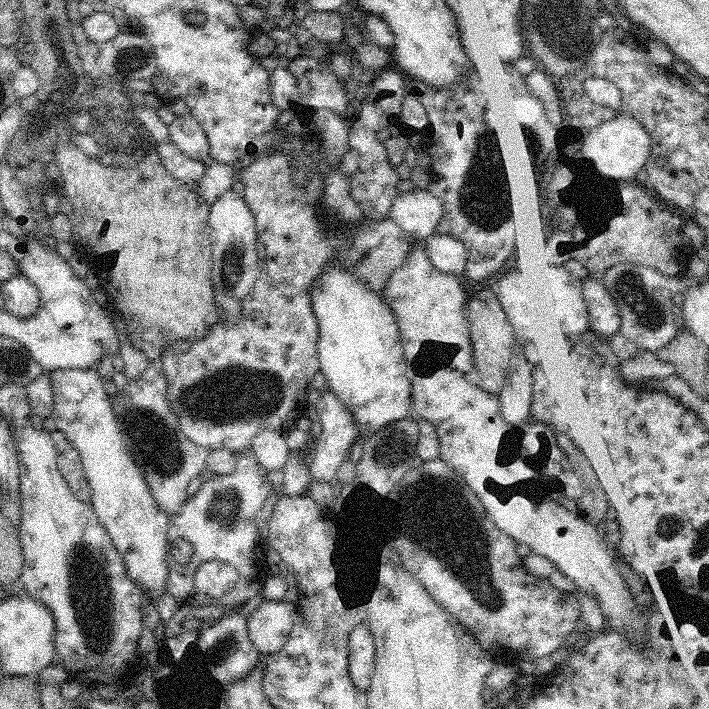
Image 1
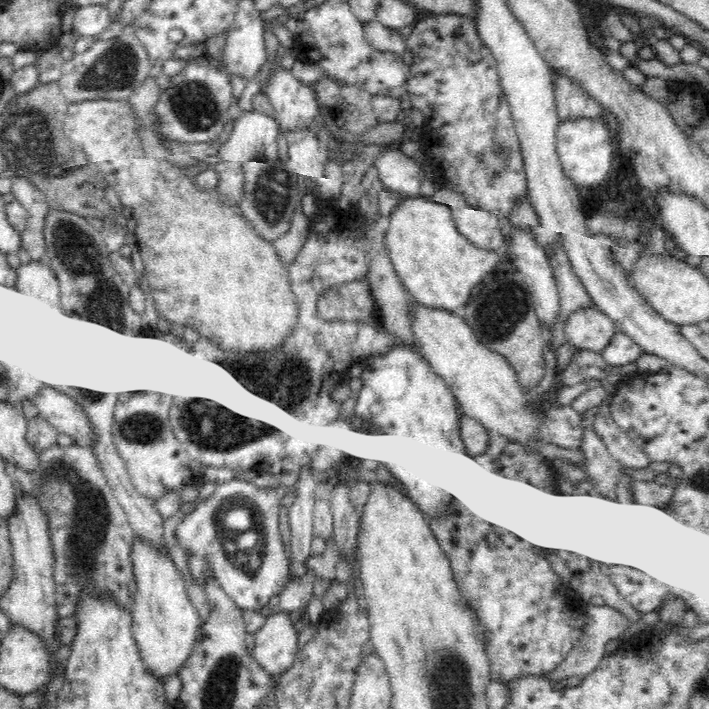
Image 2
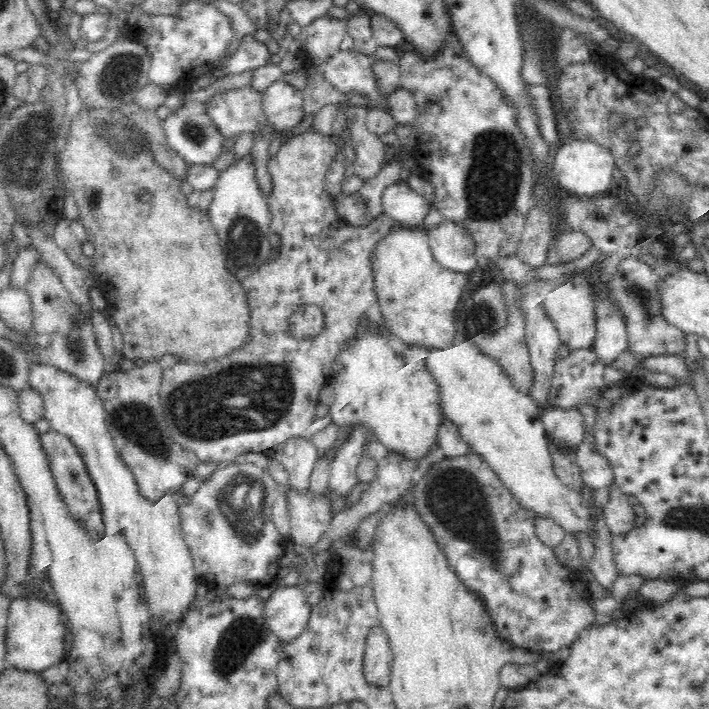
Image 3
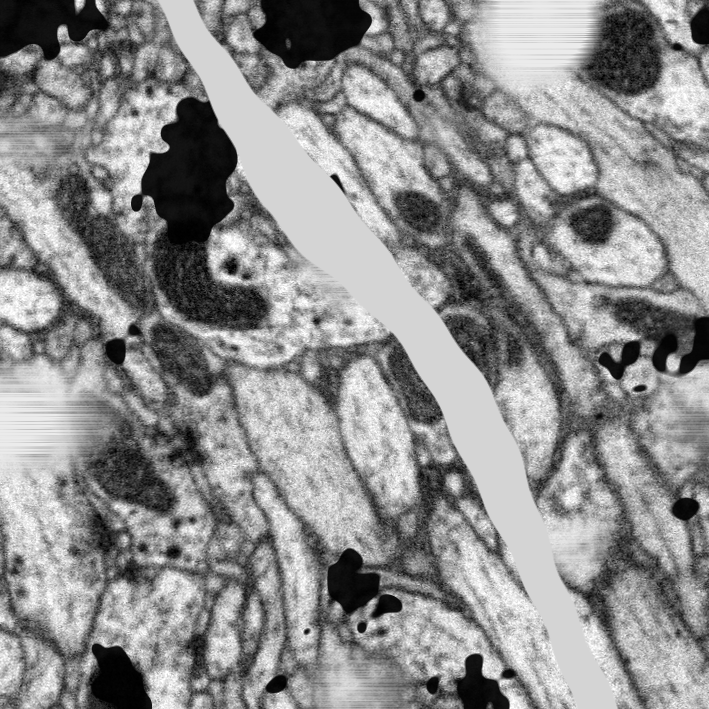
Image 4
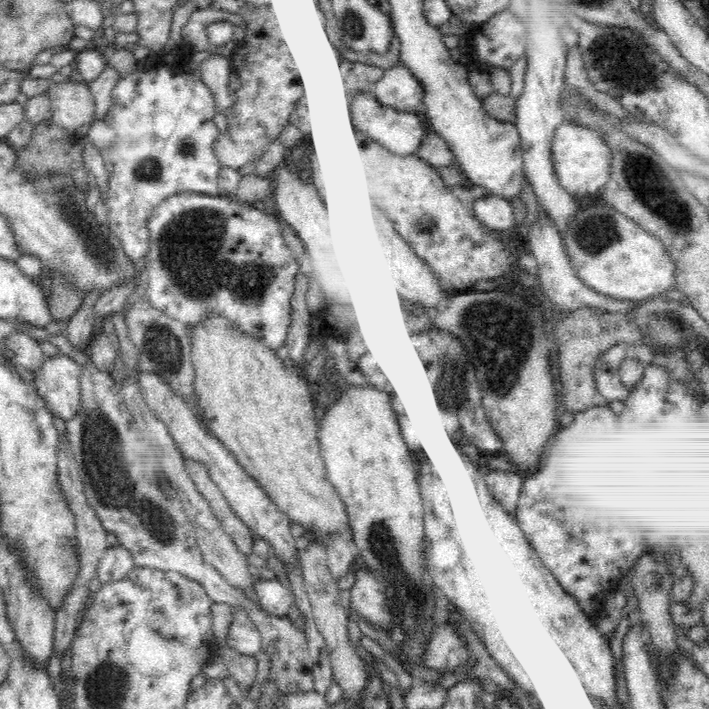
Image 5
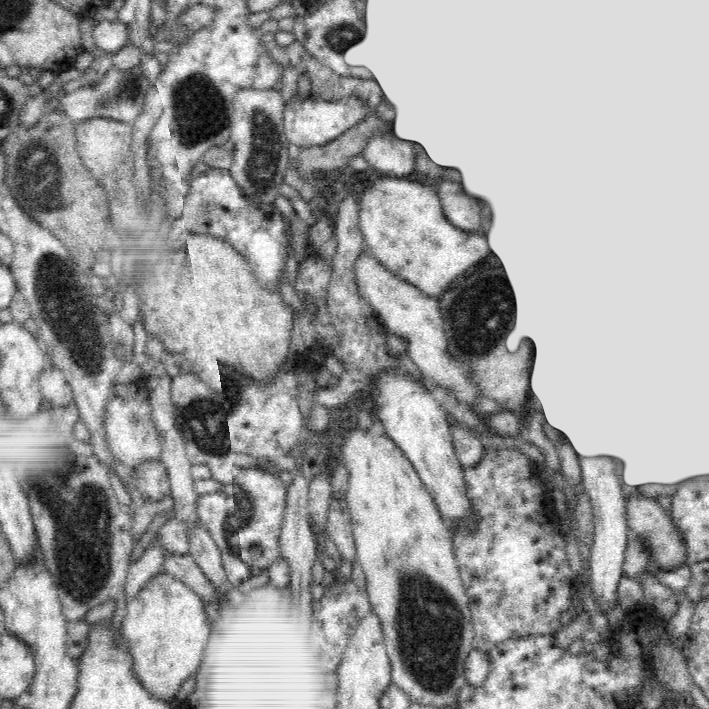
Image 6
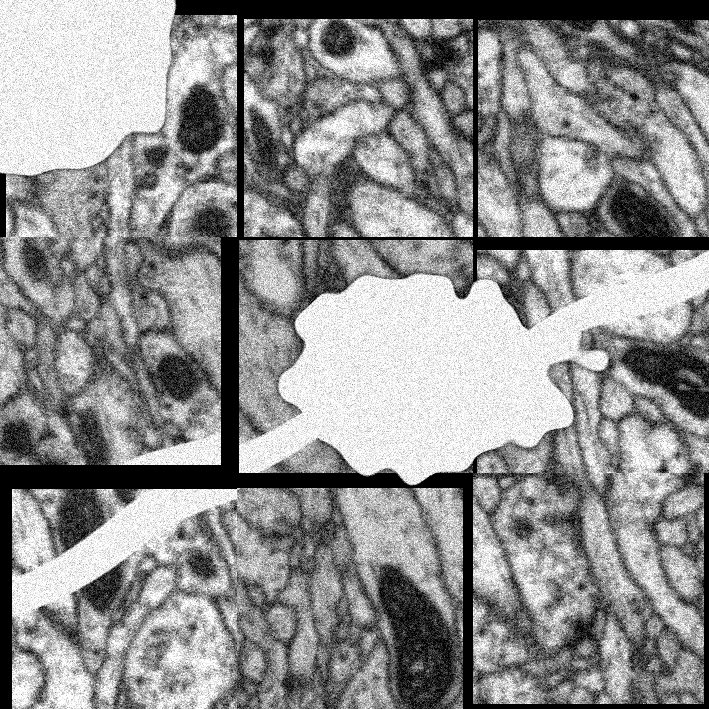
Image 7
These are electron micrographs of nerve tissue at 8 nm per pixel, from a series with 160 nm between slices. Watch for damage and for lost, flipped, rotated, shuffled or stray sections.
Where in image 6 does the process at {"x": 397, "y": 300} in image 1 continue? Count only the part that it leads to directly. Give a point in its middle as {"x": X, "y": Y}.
{"x": 404, "y": 226}

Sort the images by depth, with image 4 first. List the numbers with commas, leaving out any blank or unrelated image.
4, 5, 7, 6, 2, 3, 1

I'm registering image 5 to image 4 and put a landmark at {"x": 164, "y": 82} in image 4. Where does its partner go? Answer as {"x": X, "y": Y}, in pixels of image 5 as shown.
{"x": 160, "y": 81}

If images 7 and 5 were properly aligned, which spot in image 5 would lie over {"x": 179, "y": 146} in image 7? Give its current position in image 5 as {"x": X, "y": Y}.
{"x": 167, "y": 162}

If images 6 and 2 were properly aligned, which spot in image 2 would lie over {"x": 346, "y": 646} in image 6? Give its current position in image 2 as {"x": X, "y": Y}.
{"x": 353, "y": 682}

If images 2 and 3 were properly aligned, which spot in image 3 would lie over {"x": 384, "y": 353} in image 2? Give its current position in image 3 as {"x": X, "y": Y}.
{"x": 360, "y": 371}

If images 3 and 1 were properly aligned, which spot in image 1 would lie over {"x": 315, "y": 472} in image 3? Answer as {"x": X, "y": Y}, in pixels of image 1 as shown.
{"x": 295, "y": 481}

